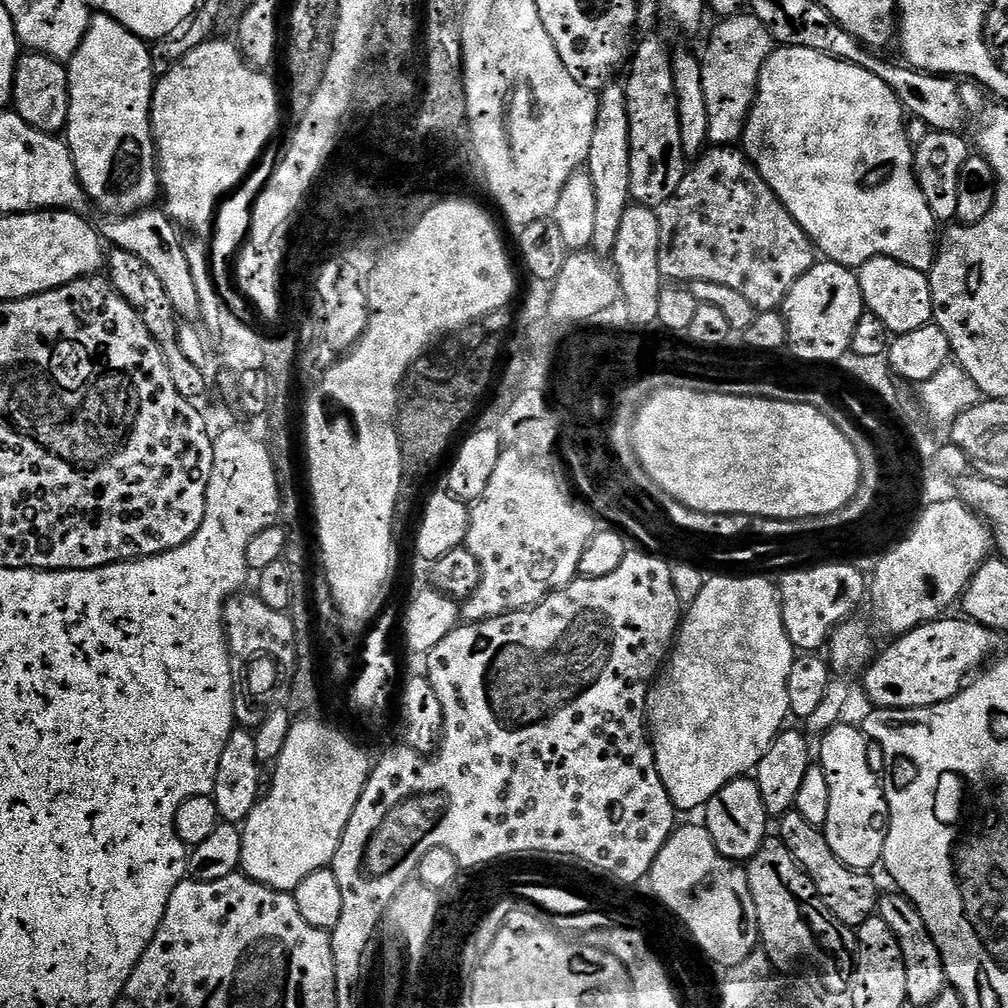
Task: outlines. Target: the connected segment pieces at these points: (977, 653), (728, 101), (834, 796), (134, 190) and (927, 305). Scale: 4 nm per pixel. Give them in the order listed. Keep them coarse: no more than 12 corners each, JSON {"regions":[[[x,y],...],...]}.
{"regions":[[[967,618],[893,639],[862,679],[873,709],[958,695],[1001,637]],[[751,14],[719,23],[702,52],[709,145],[743,137],[774,51]],[[849,722],[819,737],[823,834],[855,872],[884,858],[888,803]],[[89,19],[66,143],[112,218],[161,195],[149,45]],[[889,256],[858,275],[865,309],[896,336],[933,323],[925,273]]]}

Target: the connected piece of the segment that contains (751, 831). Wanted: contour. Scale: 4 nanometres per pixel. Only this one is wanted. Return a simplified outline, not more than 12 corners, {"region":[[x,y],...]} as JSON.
{"region":[[751,777],[708,800],[704,825],[719,853],[751,860],[770,817]]}

